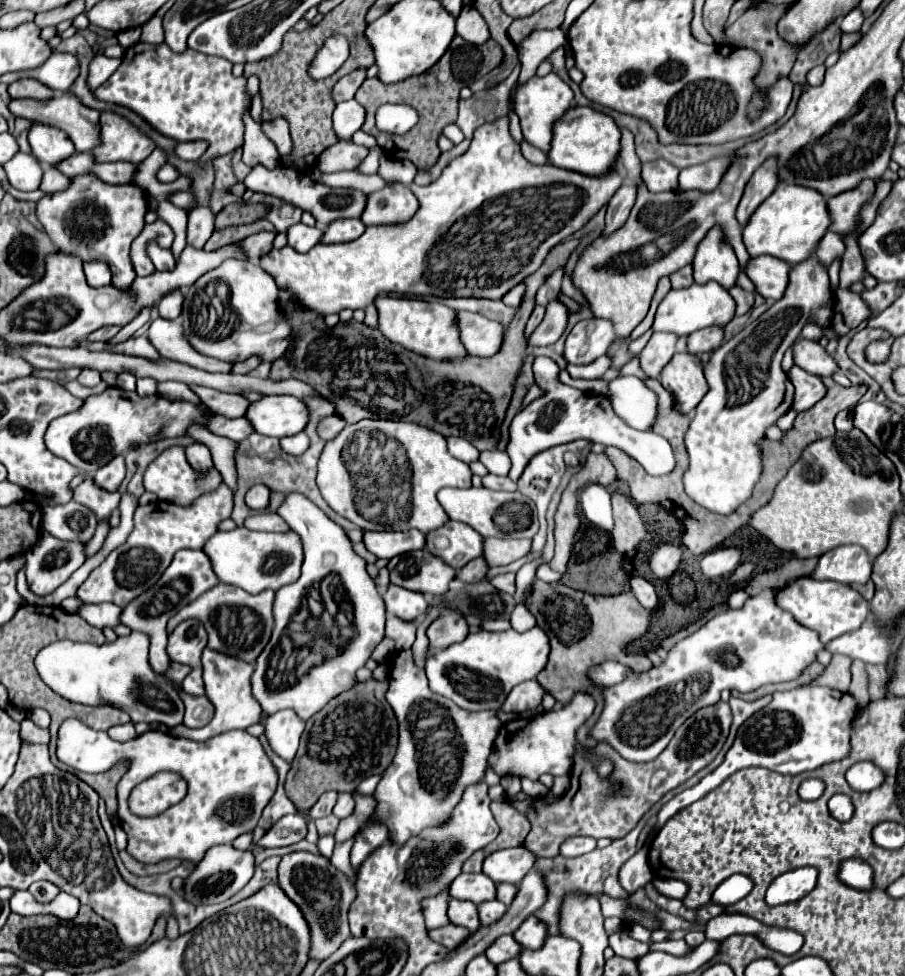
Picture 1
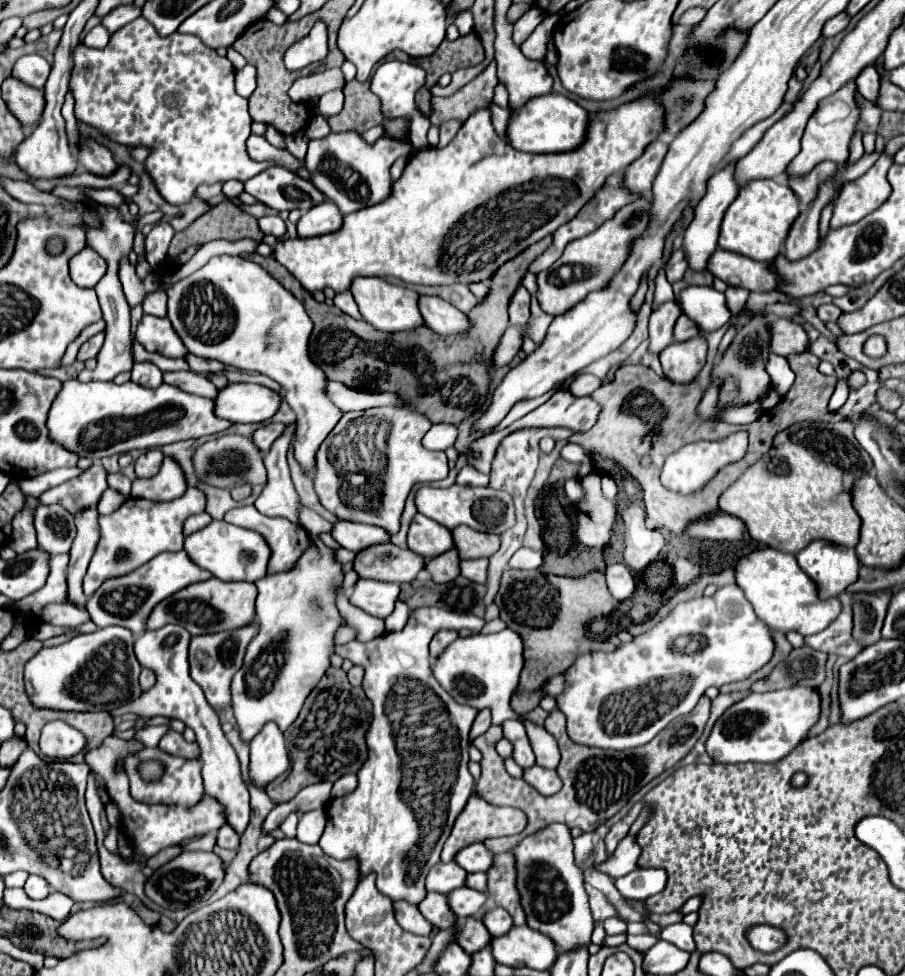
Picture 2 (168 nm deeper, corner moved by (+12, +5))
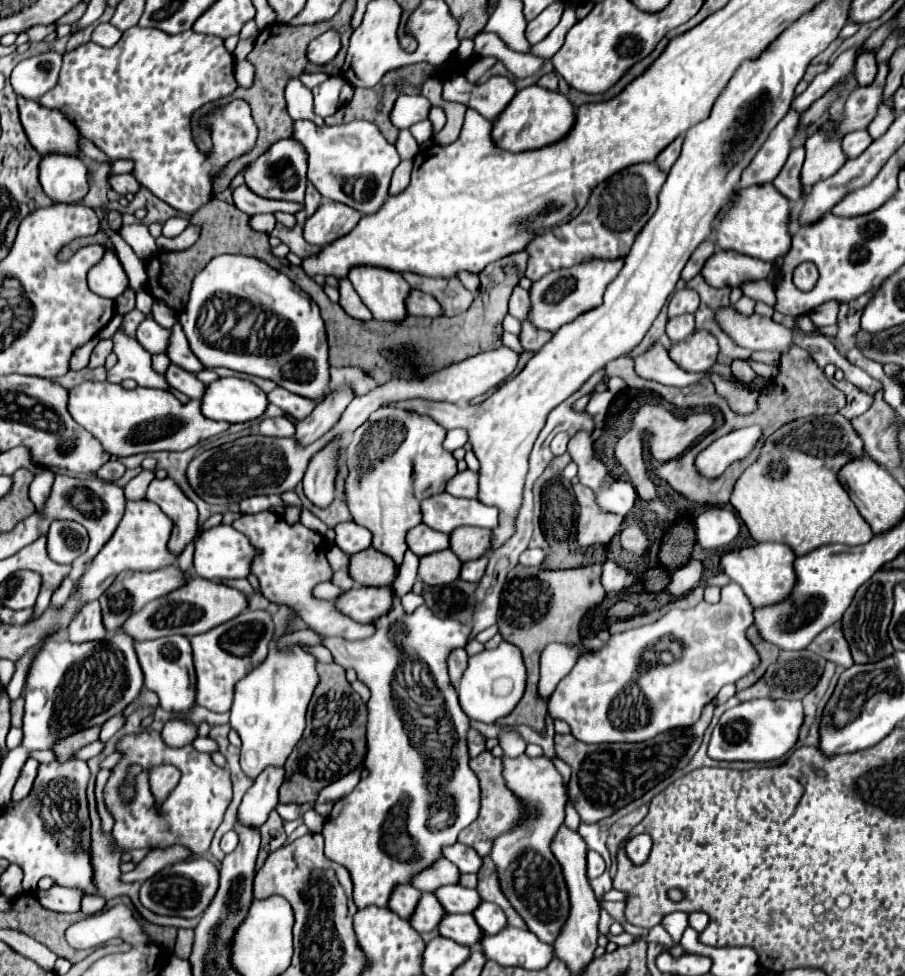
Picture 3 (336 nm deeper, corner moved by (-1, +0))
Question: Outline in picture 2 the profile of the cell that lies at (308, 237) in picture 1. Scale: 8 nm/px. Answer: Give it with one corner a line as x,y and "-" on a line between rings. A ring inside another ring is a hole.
264,216
258,224
264,234
272,234
276,238
282,238
286,234
286,222
280,216

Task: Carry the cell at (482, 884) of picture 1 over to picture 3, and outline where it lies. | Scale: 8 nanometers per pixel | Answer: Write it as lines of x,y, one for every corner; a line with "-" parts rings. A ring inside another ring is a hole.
443,857
437,859
433,865
429,865
425,873
417,873
417,877
413,877
413,887
429,893
433,893
437,887
455,885
455,883
459,883
459,869

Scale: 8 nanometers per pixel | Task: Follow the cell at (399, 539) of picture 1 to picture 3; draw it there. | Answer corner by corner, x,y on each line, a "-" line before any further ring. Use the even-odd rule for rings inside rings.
353,521
339,523
333,527
333,531
335,531
335,545
347,555
353,555
371,547
371,533
361,525
355,525

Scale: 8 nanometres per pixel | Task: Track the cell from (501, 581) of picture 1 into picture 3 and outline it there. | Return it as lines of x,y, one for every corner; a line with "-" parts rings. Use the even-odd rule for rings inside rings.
479,557
479,559
473,559
473,561
465,561
465,563
461,565
459,579
477,583
477,581
483,577
485,567
487,567
487,557

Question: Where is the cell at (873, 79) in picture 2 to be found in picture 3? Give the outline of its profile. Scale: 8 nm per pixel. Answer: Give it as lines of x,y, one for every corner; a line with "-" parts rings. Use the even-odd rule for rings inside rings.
861,51
855,59
855,69
853,75
859,85
869,85
877,73
877,61
873,51

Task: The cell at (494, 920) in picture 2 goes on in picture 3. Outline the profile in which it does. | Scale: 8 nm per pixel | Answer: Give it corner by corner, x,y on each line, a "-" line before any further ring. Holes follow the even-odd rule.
483,901
471,915
475,917
477,925
479,925
487,935
495,935
495,933
499,933
499,931
507,925
505,913
503,913
497,905
487,903
487,901

